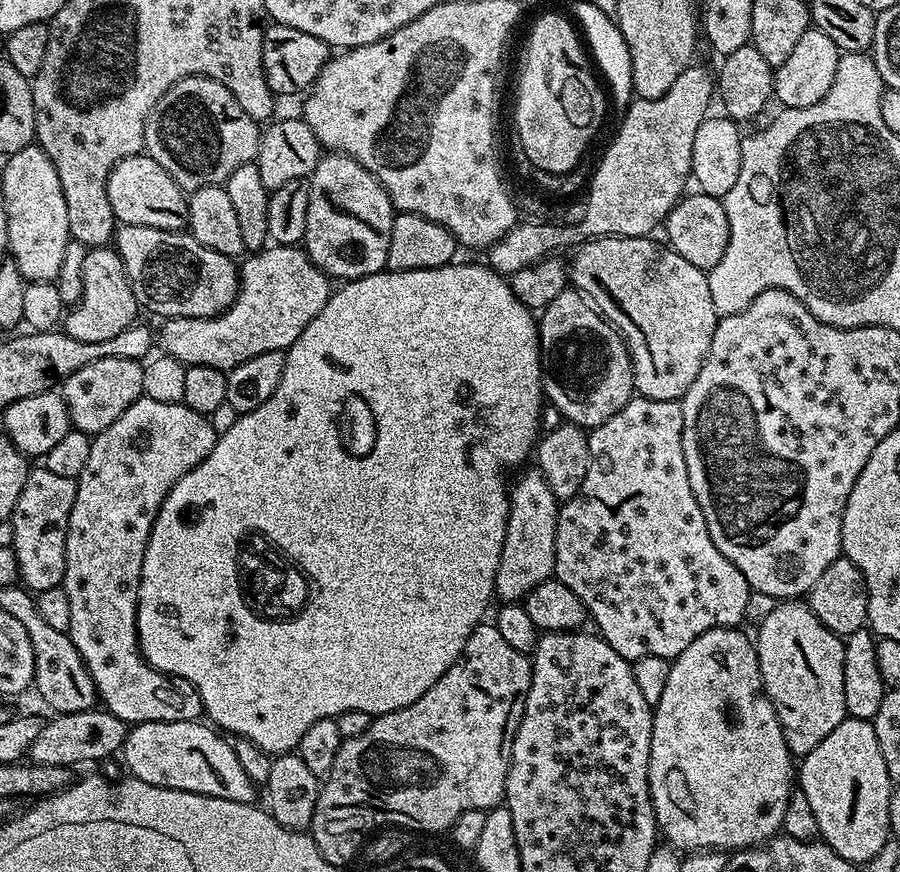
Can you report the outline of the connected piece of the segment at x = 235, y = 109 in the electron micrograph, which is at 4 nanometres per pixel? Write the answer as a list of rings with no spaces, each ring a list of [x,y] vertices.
[[[188,76],[170,86],[170,90],[158,98],[154,110],[150,110],[144,131],[144,152],[154,158],[154,162],[158,162],[158,166],[162,166],[162,170],[166,170],[166,174],[170,174],[170,178],[174,178],[185,193],[191,194],[202,186],[223,185],[230,174],[238,170],[238,166],[253,163],[260,152],[261,131],[258,121],[250,118],[250,114],[238,106],[234,94],[226,90],[222,82],[205,76]]]

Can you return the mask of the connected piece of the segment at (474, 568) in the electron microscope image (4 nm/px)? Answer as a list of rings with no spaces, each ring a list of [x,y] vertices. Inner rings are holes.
[[[453,262],[430,270],[402,270],[401,272],[385,270],[378,274],[370,274],[357,280],[341,283],[340,289],[337,292],[335,289],[329,295],[326,306],[318,310],[310,326],[306,326],[306,330],[302,330],[302,334],[298,334],[296,341],[284,352],[282,378],[274,394],[270,394],[270,398],[266,398],[266,402],[258,406],[258,410],[250,410],[237,415],[234,426],[230,426],[226,434],[216,437],[214,450],[210,450],[210,454],[202,458],[197,468],[190,470],[182,478],[178,478],[178,482],[162,502],[158,510],[158,518],[154,522],[148,539],[140,575],[140,589],[136,603],[136,633],[140,643],[140,653],[143,654],[144,660],[150,667],[156,668],[159,672],[165,672],[168,676],[177,676],[192,683],[200,695],[200,701],[204,707],[203,715],[221,733],[233,732],[233,737],[254,742],[254,746],[258,746],[269,754],[288,754],[299,749],[302,734],[319,720],[333,719],[346,710],[366,710],[366,714],[370,714],[373,718],[394,710],[402,710],[402,706],[410,706],[410,702],[418,702],[418,698],[422,698],[422,694],[426,694],[426,690],[430,690],[430,686],[434,686],[434,682],[438,682],[438,678],[442,678],[442,674],[446,674],[446,670],[454,666],[458,654],[462,654],[462,646],[466,646],[466,638],[470,638],[470,634],[485,619],[484,611],[487,610],[488,603],[494,600],[498,562],[502,558],[502,542],[506,538],[510,488],[507,483],[504,485],[504,471],[507,468],[519,469],[521,467],[519,464],[527,456],[529,459],[533,455],[538,443],[538,433],[541,431],[540,411],[546,397],[544,388],[540,384],[540,330],[533,309],[522,306],[522,302],[518,302],[518,298],[512,293],[511,283],[487,263],[460,263]],[[232,524],[244,524],[245,530],[252,532],[248,534],[259,534],[269,544],[279,549],[285,557],[294,558],[296,567],[308,577],[311,588],[310,599],[301,612],[295,613],[291,618],[261,618],[248,607],[248,601],[240,586],[240,565],[234,559],[234,548],[232,552]]]

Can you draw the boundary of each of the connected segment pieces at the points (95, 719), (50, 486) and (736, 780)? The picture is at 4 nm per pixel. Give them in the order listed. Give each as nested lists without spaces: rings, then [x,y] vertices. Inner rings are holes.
[[[97,706],[81,712],[62,712],[41,727],[38,738],[30,746],[27,759],[42,766],[77,766],[83,760],[104,760],[121,751],[128,737],[129,725],[114,713]]]
[[[42,466],[31,469],[22,486],[22,494],[18,494],[18,502],[12,511],[12,525],[14,526],[14,542],[12,549],[18,562],[20,571],[18,580],[29,592],[35,594],[42,590],[50,590],[63,585],[64,571],[66,570],[66,534],[70,522],[70,510],[74,510],[76,497],[76,481],[70,478],[61,478]]]
[[[739,627],[735,628],[711,628],[706,630],[706,634],[702,634],[698,638],[694,638],[694,642],[690,642],[690,646],[686,646],[686,650],[682,650],[682,654],[678,654],[675,660],[672,661],[670,666],[670,678],[666,678],[666,690],[662,690],[662,698],[654,706],[652,714],[652,737],[650,738],[650,766],[648,767],[648,785],[650,786],[650,794],[652,795],[652,809],[656,815],[656,826],[661,837],[664,836],[669,845],[673,849],[681,850],[685,853],[694,852],[697,850],[739,850],[741,848],[750,848],[753,846],[763,845],[765,842],[772,839],[783,829],[784,815],[786,814],[786,806],[788,805],[788,799],[790,794],[794,790],[794,757],[792,751],[786,746],[786,738],[782,734],[782,726],[778,722],[776,717],[776,711],[774,706],[770,702],[770,698],[764,692],[764,683],[762,682],[762,674],[760,673],[760,667],[758,666],[758,658],[756,657],[755,643]]]

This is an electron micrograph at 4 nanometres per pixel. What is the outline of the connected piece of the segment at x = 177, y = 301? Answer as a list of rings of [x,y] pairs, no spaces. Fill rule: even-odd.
[[[123,224],[116,231],[114,247],[123,260],[137,305],[161,319],[213,318],[224,312],[239,292],[237,263],[231,257],[202,246],[191,233]]]

